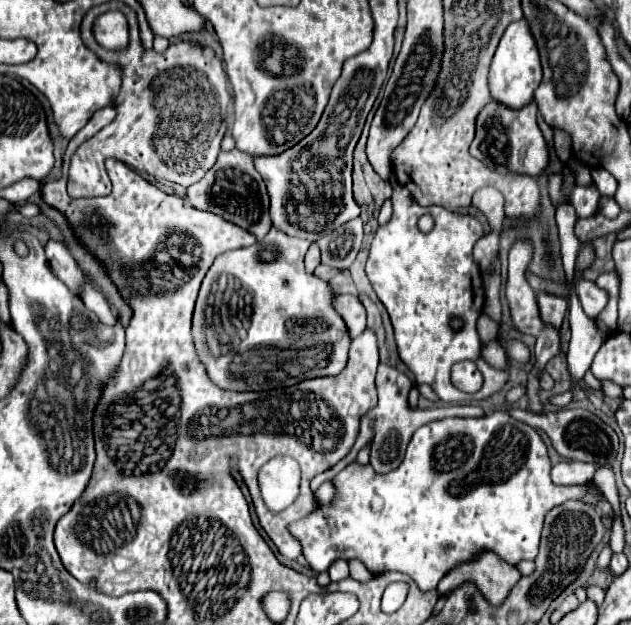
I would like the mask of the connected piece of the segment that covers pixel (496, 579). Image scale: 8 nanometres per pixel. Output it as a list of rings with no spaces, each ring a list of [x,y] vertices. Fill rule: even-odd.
[[[485,553],[477,561],[449,571],[445,579],[441,579],[437,591],[439,595],[447,595],[463,583],[473,583],[491,605],[501,605],[519,579],[521,573],[513,565],[507,565],[495,553]]]

